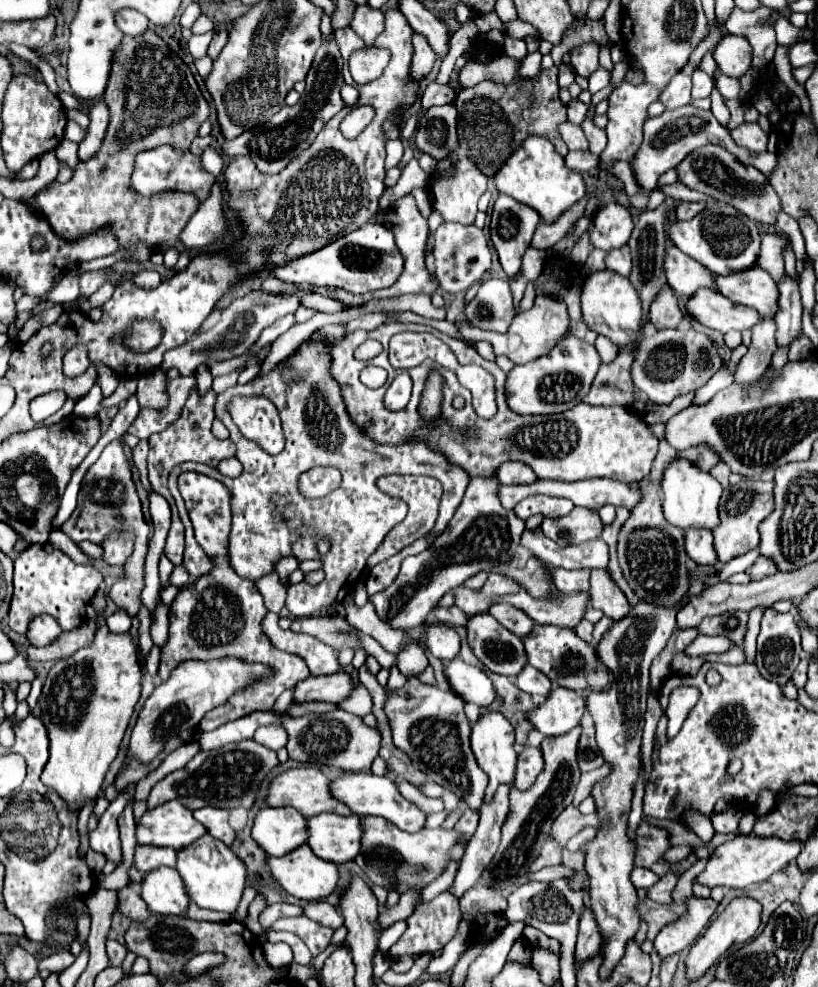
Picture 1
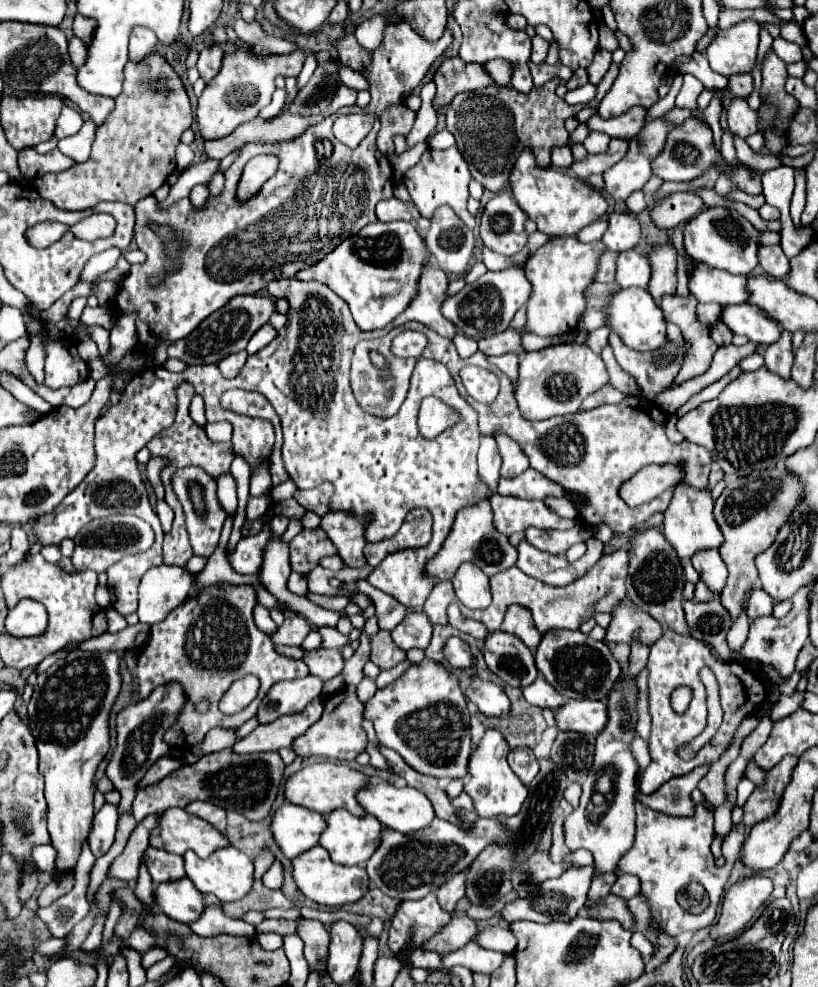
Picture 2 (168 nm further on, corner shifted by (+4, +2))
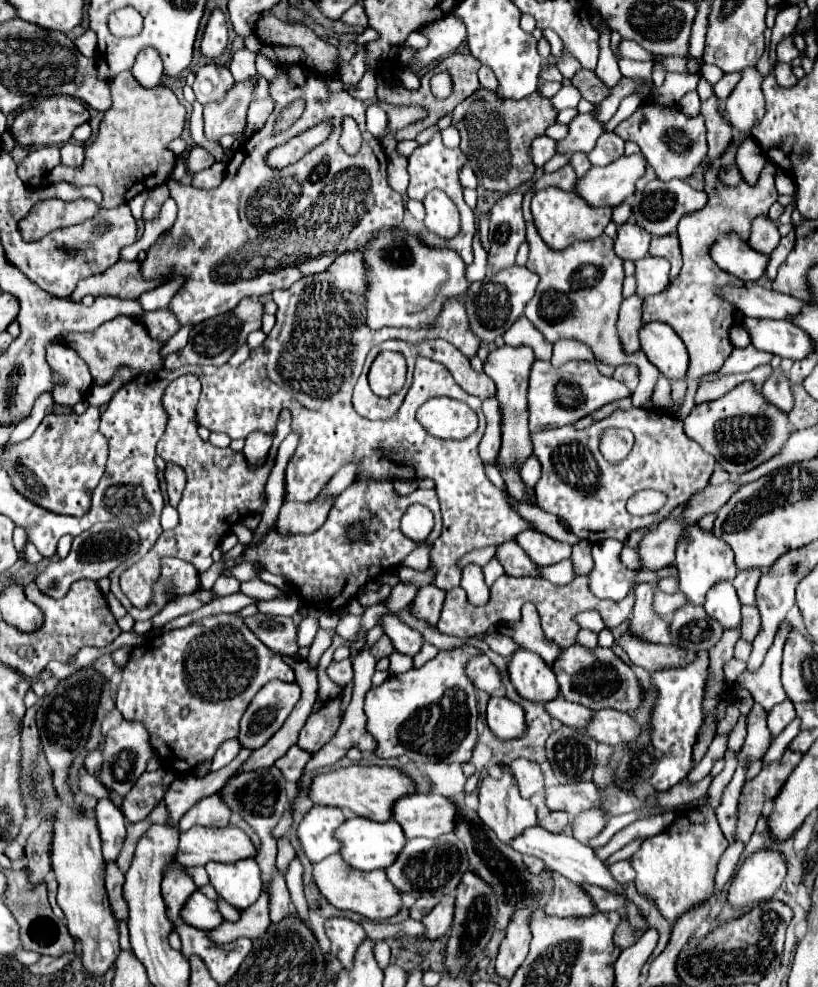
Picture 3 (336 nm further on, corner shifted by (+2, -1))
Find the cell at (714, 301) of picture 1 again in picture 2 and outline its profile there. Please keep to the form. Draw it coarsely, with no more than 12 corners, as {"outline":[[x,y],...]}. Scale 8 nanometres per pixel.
{"outline":[[722,305],[720,321],[756,345],[778,341],[780,327],[762,309]]}

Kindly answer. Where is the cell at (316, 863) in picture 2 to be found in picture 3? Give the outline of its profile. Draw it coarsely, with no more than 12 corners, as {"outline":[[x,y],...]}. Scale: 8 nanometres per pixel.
{"outline":[[340,854],[314,864],[322,896],[378,922],[402,908],[384,870],[364,874]]}

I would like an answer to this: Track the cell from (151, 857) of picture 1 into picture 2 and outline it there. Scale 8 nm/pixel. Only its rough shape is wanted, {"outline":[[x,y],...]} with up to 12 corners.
{"outline":[[148,847],[144,861],[154,883],[186,875],[182,857]]}

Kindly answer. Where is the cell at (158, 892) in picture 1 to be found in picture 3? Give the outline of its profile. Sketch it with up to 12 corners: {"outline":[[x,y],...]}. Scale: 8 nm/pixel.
{"outline":[[194,892],[182,920],[206,932],[224,922],[216,902]]}

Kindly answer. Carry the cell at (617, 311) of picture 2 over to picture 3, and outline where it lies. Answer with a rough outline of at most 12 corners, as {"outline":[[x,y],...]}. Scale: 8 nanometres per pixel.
{"outline":[[644,324],[640,344],[670,380],[684,380],[688,352],[668,324]]}

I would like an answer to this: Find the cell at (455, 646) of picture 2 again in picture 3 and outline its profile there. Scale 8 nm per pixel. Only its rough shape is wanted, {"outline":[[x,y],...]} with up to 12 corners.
{"outline":[[486,654],[472,656],[466,672],[478,690],[494,694],[502,676]]}

